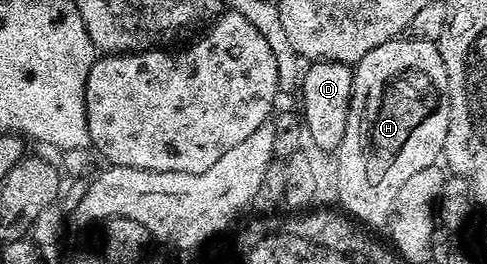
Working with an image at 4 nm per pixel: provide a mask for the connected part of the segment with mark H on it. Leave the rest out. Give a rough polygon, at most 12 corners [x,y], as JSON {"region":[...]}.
{"region":[[434,40],[353,67],[337,195],[384,228],[442,158],[449,78]]}

